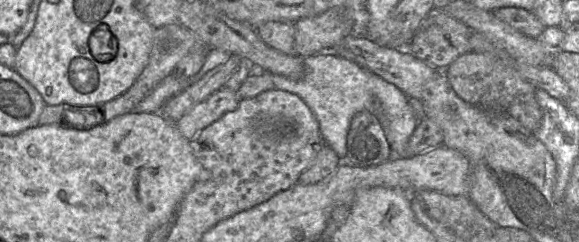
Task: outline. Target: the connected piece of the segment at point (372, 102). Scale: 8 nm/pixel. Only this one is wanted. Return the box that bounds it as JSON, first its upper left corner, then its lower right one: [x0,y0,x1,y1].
[273,54,418,159]

